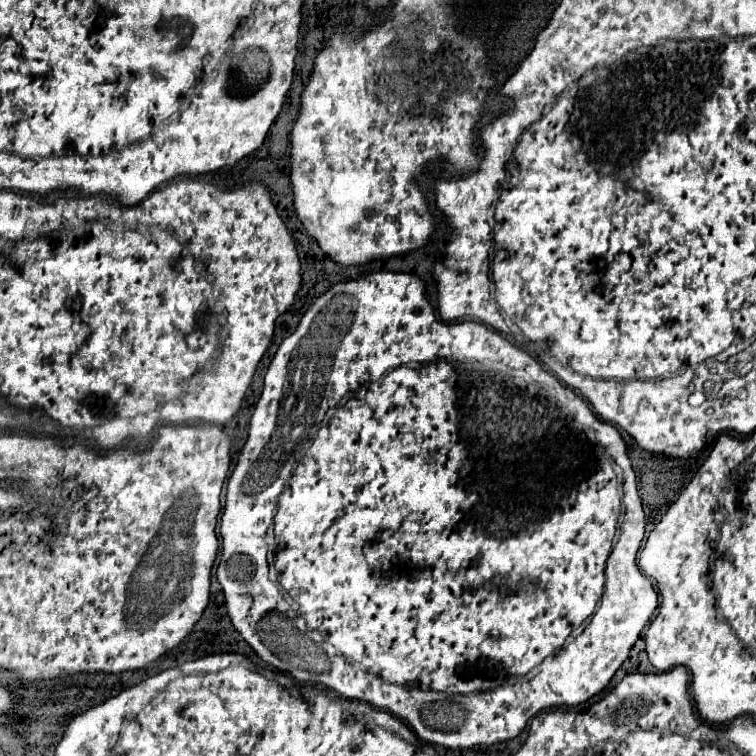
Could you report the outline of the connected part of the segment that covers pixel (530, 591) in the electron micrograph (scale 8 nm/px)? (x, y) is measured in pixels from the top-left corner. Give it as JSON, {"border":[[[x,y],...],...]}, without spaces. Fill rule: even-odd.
{"border":[[[374,272],[374,274],[362,276],[362,278],[358,278],[358,280],[348,280],[348,282],[340,282],[340,284],[336,284],[336,286],[332,286],[326,294],[322,294],[322,296],[320,296],[320,298],[308,308],[308,312],[302,316],[298,328],[296,328],[296,330],[294,330],[294,332],[292,332],[292,334],[280,344],[276,356],[272,358],[272,362],[270,362],[270,366],[268,366],[268,372],[266,372],[266,378],[264,378],[264,390],[262,390],[262,394],[260,394],[260,400],[258,400],[258,404],[256,404],[256,410],[254,410],[254,414],[252,414],[252,418],[250,418],[248,440],[246,440],[246,444],[244,444],[240,456],[238,456],[238,462],[236,462],[236,468],[232,470],[232,476],[228,478],[226,506],[224,506],[224,514],[222,514],[222,520],[220,520],[222,556],[220,556],[220,562],[218,562],[218,582],[220,582],[222,590],[224,590],[224,596],[226,596],[226,610],[228,610],[228,616],[230,616],[230,620],[232,620],[234,628],[242,634],[242,638],[244,638],[244,640],[256,650],[256,654],[258,654],[264,662],[268,662],[270,666],[278,668],[280,672],[292,674],[298,682],[324,684],[324,686],[328,686],[330,690],[334,690],[334,692],[338,692],[338,694],[342,694],[342,696],[346,696],[346,698],[364,700],[364,702],[368,702],[368,704],[374,706],[374,708],[386,710],[386,712],[394,714],[396,718],[400,718],[408,728],[412,728],[420,740],[430,742],[430,744],[438,744],[438,746],[444,746],[444,748],[472,748],[472,746],[490,746],[490,744],[496,744],[496,742],[504,742],[504,740],[510,740],[510,738],[518,736],[518,734],[524,730],[524,726],[528,724],[528,720],[530,720],[532,716],[536,716],[536,714],[538,714],[540,710],[544,710],[544,708],[550,708],[550,706],[564,706],[564,704],[566,704],[566,706],[576,706],[576,704],[586,702],[588,698],[592,698],[596,692],[600,692],[600,690],[610,682],[610,678],[616,674],[616,670],[620,668],[620,664],[626,660],[630,648],[634,646],[634,642],[638,640],[642,628],[648,624],[648,620],[652,618],[652,614],[654,614],[654,610],[656,610],[656,606],[658,606],[658,594],[656,594],[656,590],[652,588],[652,582],[650,582],[650,580],[638,570],[638,566],[636,566],[636,552],[638,552],[640,542],[642,542],[642,538],[644,538],[646,518],[644,518],[642,502],[640,502],[640,496],[638,496],[634,470],[632,470],[630,460],[628,460],[628,456],[626,456],[626,444],[624,444],[622,436],[618,434],[618,430],[616,430],[612,424],[600,422],[600,420],[596,420],[596,418],[590,420],[590,422],[592,422],[592,428],[596,430],[596,434],[594,434],[594,430],[592,430],[586,422],[578,420],[578,416],[586,416],[586,408],[588,408],[588,406],[586,406],[586,404],[584,404],[584,402],[582,402],[582,400],[580,400],[570,388],[560,386],[560,382],[558,382],[556,376],[552,376],[550,372],[546,372],[546,370],[544,370],[544,368],[542,368],[542,366],[540,366],[540,364],[538,364],[528,352],[520,350],[520,348],[516,348],[516,346],[512,346],[512,344],[510,344],[504,336],[500,336],[498,332],[486,328],[486,326],[480,324],[480,322],[472,322],[472,320],[464,320],[464,322],[444,322],[444,320],[440,320],[440,316],[436,316],[436,312],[434,312],[430,300],[426,298],[424,282],[422,282],[418,276],[414,276],[414,274],[404,274],[404,272]],[[300,444],[310,444],[310,446],[308,446],[306,450],[302,450],[302,456],[298,458],[298,464],[296,464],[296,452],[298,452]],[[613,460],[618,466],[620,466],[620,468],[622,468],[622,470],[624,470],[624,494],[613,468]],[[524,674],[528,674],[524,679],[525,682],[504,684],[504,682],[516,680],[516,678],[520,678],[520,676],[524,676]],[[396,684],[418,686],[418,688],[422,688],[422,690],[440,690],[440,692],[448,692],[448,694],[468,694],[468,692],[474,692],[474,694],[470,694],[470,708],[466,708],[466,706],[460,704],[460,702],[450,702],[450,700],[416,702],[416,694],[418,694],[420,690],[406,690],[404,686],[396,686]]]}

